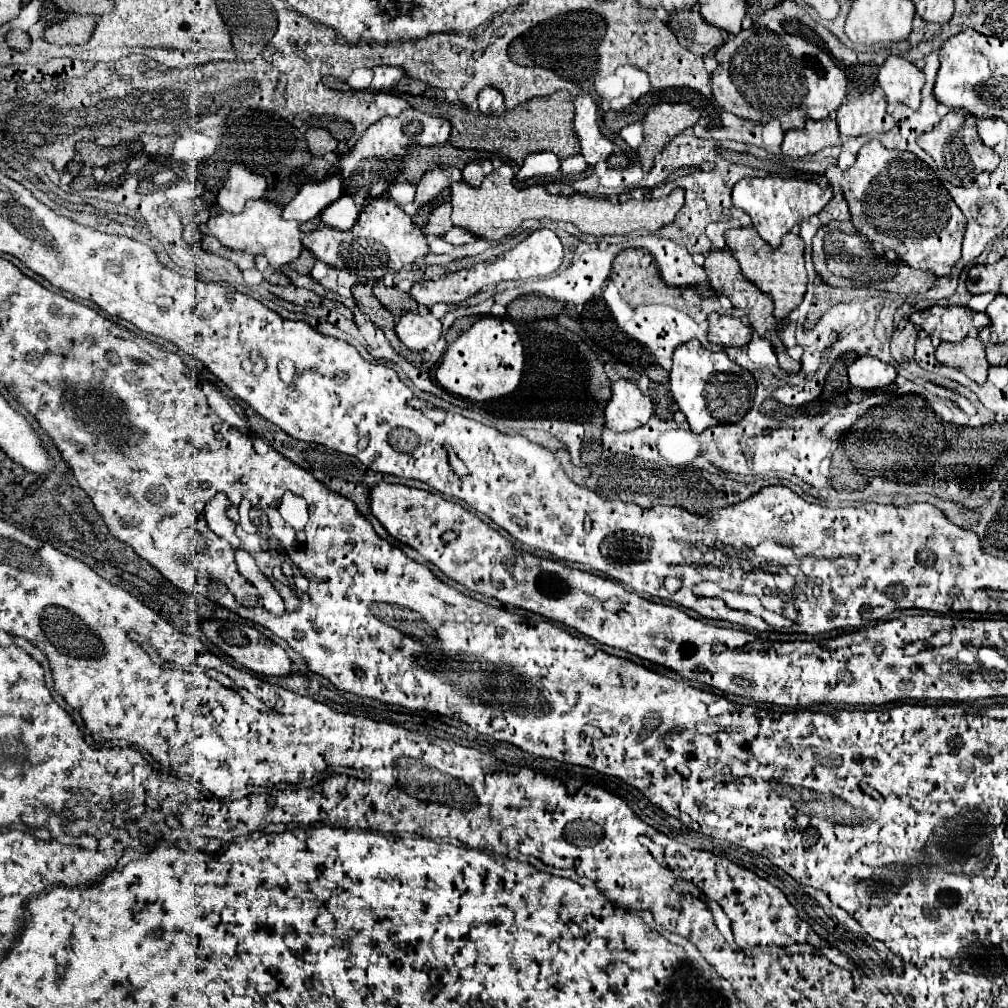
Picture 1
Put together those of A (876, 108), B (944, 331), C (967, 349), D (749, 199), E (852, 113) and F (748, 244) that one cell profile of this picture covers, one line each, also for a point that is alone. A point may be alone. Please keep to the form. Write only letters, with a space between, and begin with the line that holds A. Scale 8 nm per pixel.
A E
B
C
D
F

